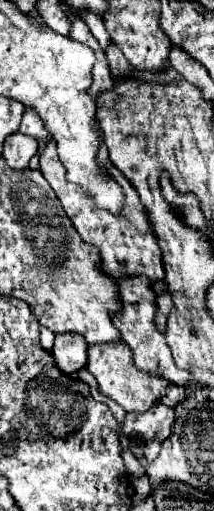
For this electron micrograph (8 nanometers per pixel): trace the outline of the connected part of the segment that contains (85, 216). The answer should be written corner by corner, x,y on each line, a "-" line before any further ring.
50,139
40,155
40,173
44,175
44,179
50,183
50,187
54,189
56,197
60,199
66,215
70,217
70,221
74,223
74,227
78,229
80,237
98,247
100,249
100,257
102,257
102,265
104,265
104,271
108,271
112,277
138,277
138,275
146,275
150,281
162,281
164,279
164,269
162,269
162,255
160,255
160,249
158,249
158,243
150,231
150,223
148,223
148,217
144,217
144,209
140,205
140,199
138,199
138,193
136,189
130,185
130,181
110,163
108,159
108,149
106,145
102,143
98,147
98,153
96,153
96,163
106,169
110,173
110,177
122,187
124,191
124,205
120,209
120,213
110,213
106,209
100,209
92,199
90,195
76,183
70,183
66,179
66,169
64,165
60,163
60,157
56,153
56,143
54,139

